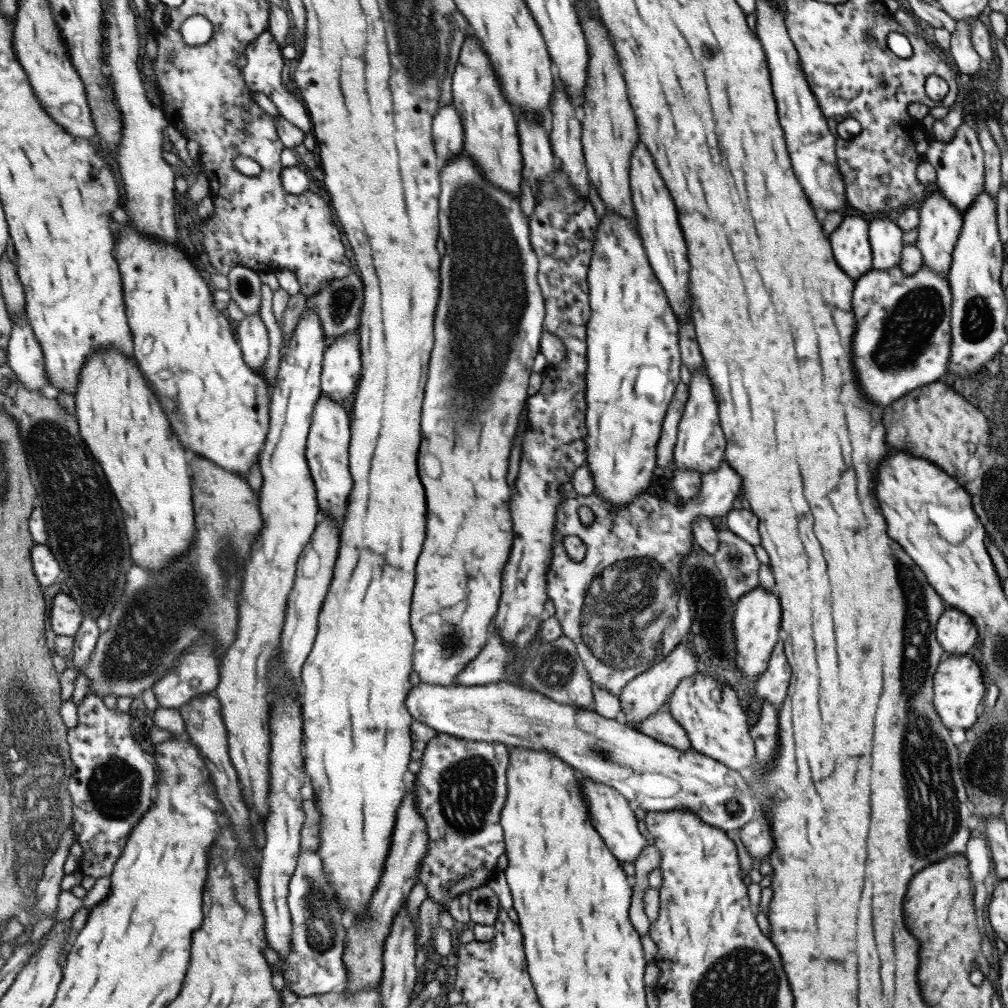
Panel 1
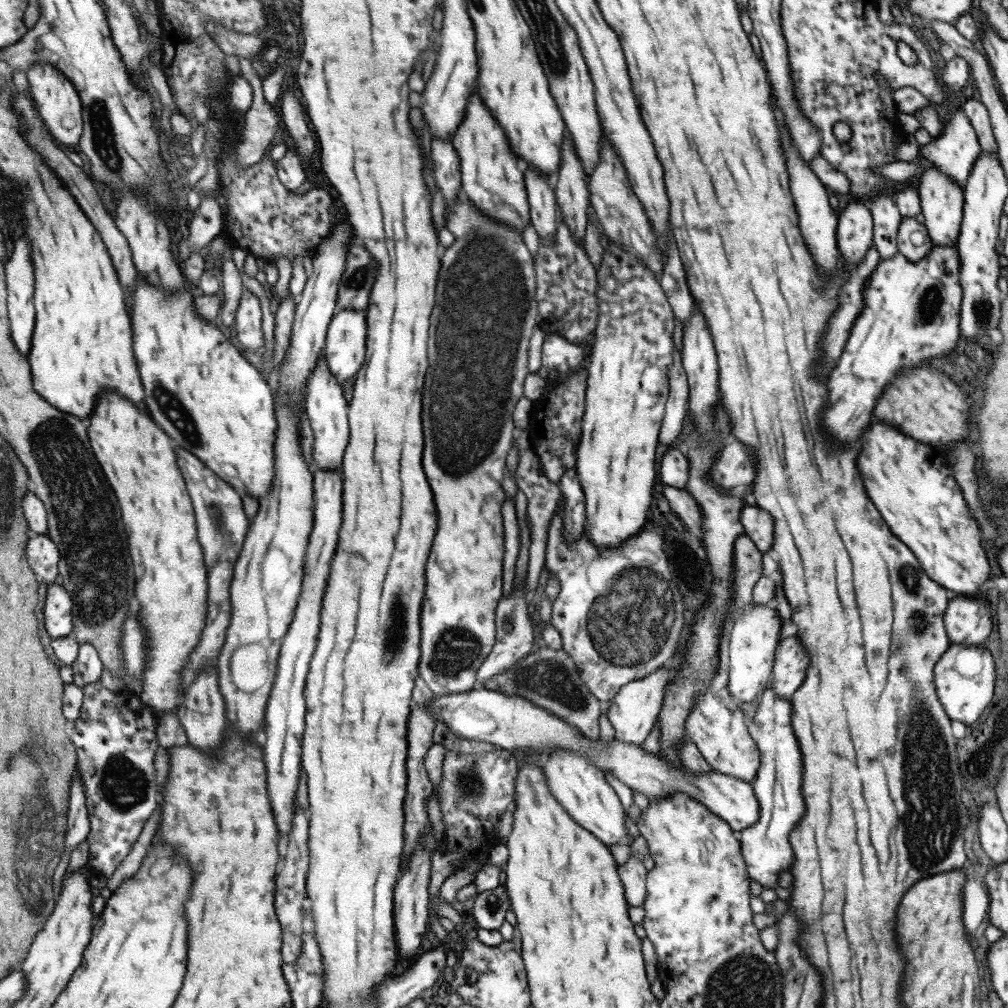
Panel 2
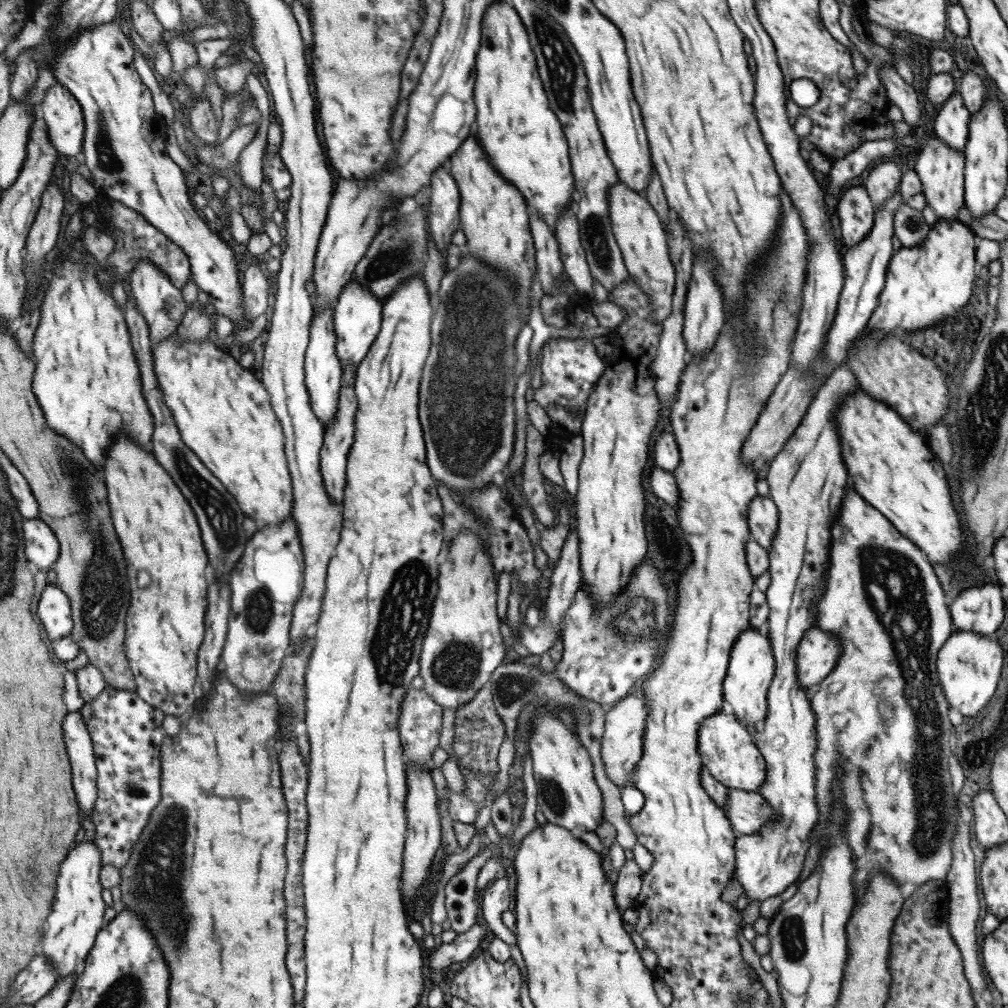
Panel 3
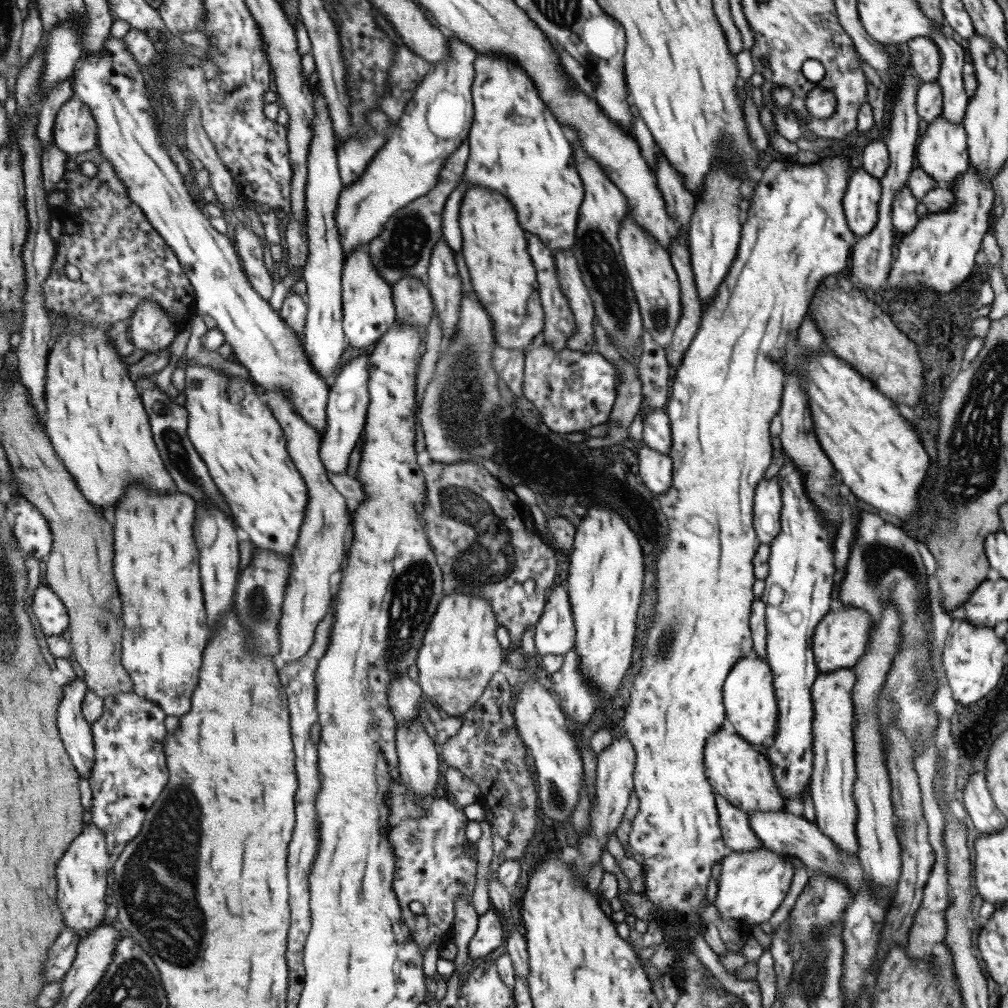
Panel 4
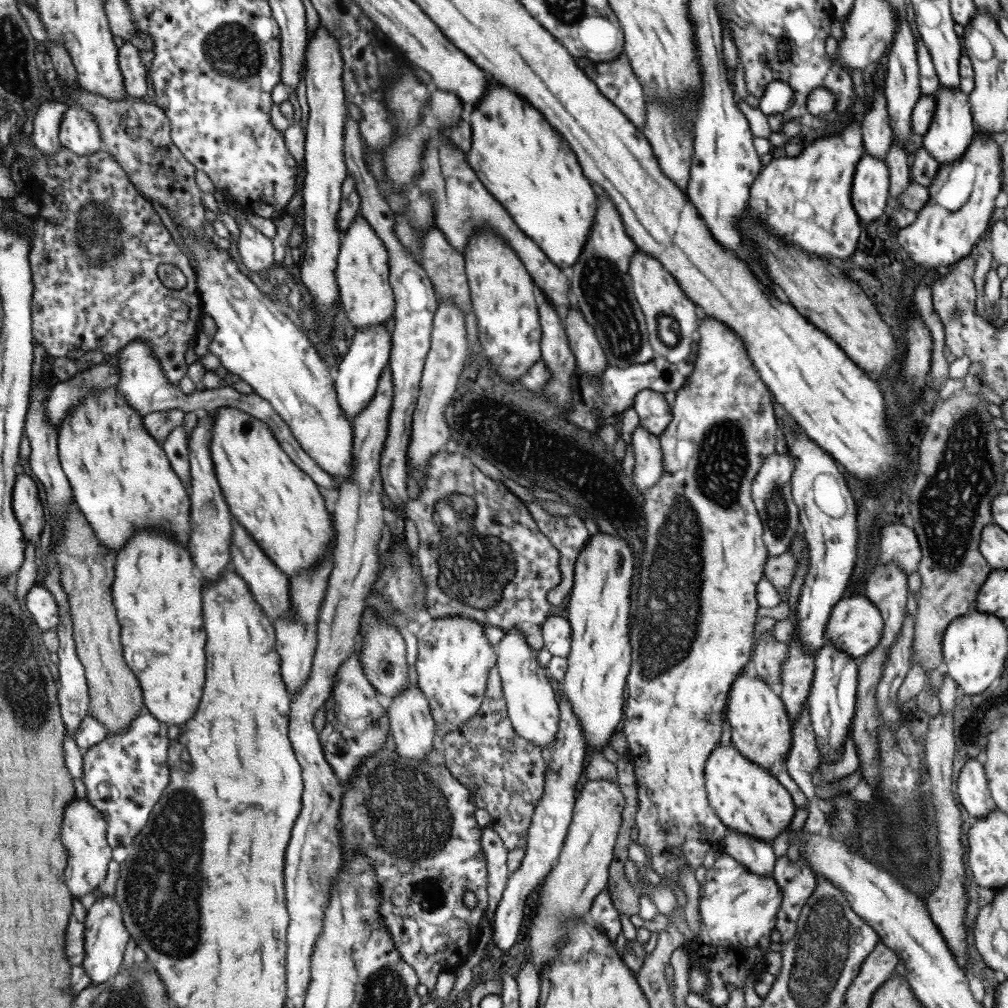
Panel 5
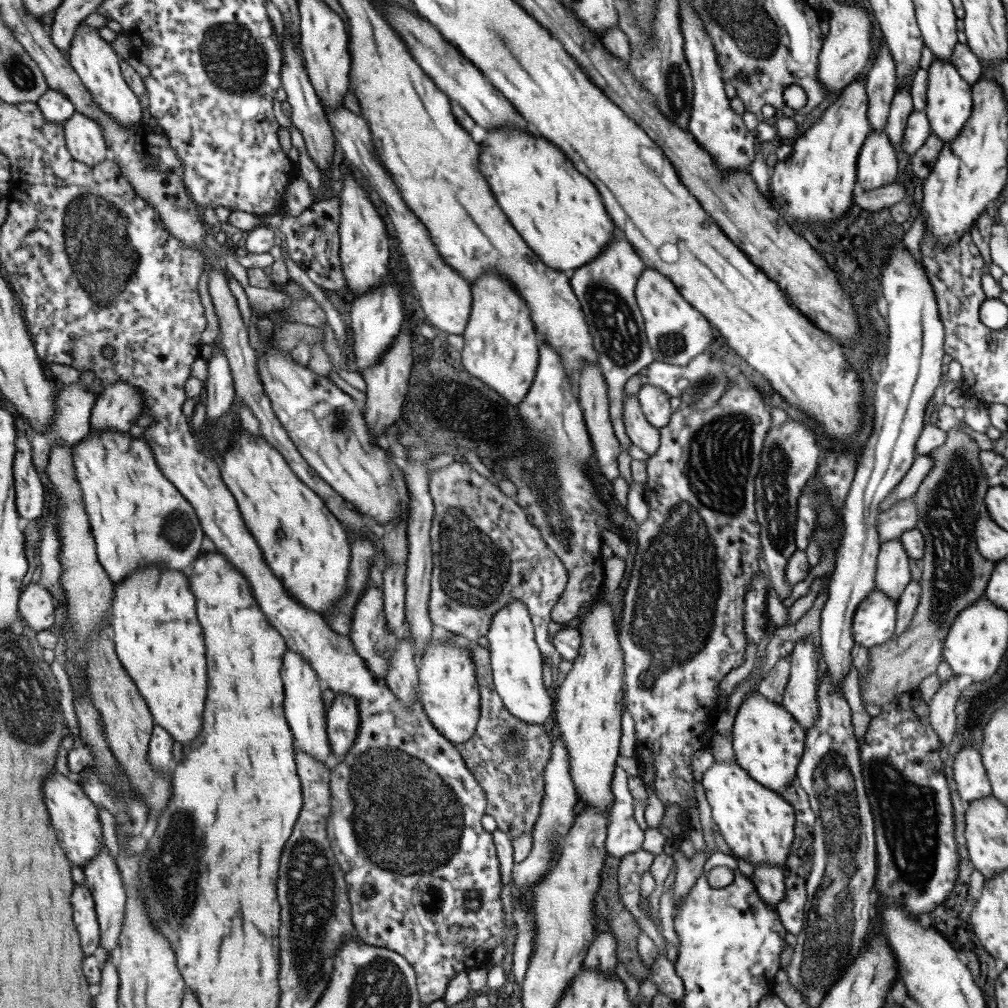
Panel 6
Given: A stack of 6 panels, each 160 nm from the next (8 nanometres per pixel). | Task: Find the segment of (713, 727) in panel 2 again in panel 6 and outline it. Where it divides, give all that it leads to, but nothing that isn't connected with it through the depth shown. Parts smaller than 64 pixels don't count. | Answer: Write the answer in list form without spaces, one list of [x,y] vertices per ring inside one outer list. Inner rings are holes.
[[[714,760],[703,772],[701,784],[710,806],[712,821],[732,854],[752,866],[770,864],[782,868],[793,843],[793,807],[779,793],[755,782],[735,762]]]

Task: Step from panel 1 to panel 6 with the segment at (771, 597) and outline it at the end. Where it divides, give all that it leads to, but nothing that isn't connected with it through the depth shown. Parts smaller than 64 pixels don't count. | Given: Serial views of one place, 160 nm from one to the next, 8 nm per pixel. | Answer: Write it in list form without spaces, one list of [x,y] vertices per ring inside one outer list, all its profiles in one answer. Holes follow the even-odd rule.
[[[757,692],[745,696],[730,728],[734,762],[761,786],[782,793],[796,778],[796,768],[802,755],[806,731],[783,706],[767,701]]]

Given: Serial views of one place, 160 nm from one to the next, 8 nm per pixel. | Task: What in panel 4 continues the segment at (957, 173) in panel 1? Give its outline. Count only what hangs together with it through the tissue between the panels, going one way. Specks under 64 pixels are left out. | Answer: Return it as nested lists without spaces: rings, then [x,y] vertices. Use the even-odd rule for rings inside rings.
[[[941,31],[930,34],[940,56],[940,67],[935,82],[939,84],[942,95],[941,118],[953,124],[962,124],[968,97],[962,86],[962,64],[966,59],[965,47],[958,45]]]

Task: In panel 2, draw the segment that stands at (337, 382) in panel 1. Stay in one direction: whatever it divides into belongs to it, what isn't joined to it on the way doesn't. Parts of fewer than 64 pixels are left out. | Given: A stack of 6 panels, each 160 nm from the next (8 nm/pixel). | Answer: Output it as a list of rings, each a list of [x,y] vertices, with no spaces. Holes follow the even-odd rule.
[[[345,309],[336,312],[328,328],[325,360],[339,381],[357,376],[365,353],[364,311]]]

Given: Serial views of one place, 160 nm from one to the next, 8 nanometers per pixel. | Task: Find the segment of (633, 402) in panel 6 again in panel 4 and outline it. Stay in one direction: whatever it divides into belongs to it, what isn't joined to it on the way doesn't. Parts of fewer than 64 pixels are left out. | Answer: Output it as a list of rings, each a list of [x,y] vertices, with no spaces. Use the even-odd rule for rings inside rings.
[[[647,445],[637,450],[637,470],[641,482],[653,493],[661,494],[670,488],[672,461]]]

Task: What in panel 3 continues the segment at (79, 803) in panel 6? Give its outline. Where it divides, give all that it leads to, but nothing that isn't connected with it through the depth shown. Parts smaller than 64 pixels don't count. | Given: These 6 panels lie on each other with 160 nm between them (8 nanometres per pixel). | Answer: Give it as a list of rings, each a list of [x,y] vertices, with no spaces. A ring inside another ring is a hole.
[[[94,841],[74,846],[72,852],[61,863],[57,900],[54,902],[53,914],[49,915],[49,926],[46,927],[45,936],[39,944],[39,953],[45,955],[58,968],[58,982],[71,973],[84,971],[89,953],[105,926],[108,907],[103,900],[100,877],[104,865],[102,852]]]

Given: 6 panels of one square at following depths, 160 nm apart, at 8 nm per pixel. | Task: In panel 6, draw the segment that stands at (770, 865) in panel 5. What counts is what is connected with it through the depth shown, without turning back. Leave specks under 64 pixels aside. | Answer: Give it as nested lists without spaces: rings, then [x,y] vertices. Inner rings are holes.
[[[756,864],[753,866],[751,882],[759,898],[775,909],[777,903],[783,898],[785,889],[783,882],[784,871],[779,866],[770,864]]]

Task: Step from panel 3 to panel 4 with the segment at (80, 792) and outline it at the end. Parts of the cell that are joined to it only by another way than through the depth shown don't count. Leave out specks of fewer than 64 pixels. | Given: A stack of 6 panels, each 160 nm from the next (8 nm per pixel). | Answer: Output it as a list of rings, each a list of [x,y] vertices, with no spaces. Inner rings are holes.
[[[77,677],[74,683],[69,683],[65,687],[65,698],[62,699],[58,713],[58,724],[62,741],[73,759],[75,766],[80,771],[80,776],[89,780],[95,762],[95,745],[93,726],[83,714],[83,700],[87,697],[88,684],[85,678]]]

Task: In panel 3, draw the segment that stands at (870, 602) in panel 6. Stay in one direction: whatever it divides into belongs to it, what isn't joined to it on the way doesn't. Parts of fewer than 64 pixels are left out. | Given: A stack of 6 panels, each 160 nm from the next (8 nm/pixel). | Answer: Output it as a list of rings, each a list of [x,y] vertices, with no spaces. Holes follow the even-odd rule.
[[[817,626],[810,627],[797,644],[794,654],[796,675],[801,690],[806,690],[833,670],[842,653],[842,644],[833,638],[833,634],[825,634]]]

